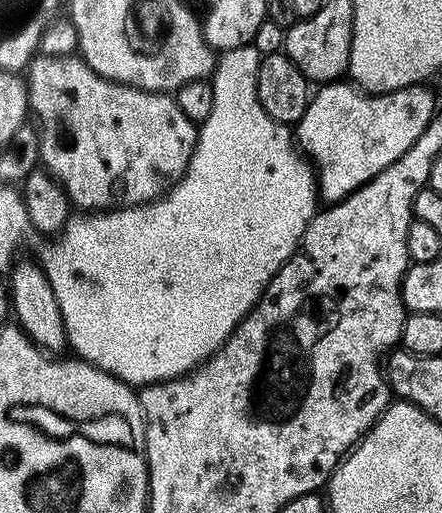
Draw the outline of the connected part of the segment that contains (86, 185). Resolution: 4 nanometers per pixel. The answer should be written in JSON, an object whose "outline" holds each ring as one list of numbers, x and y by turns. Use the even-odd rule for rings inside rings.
{"outline":[[39,55,31,60,31,66,25,72,25,82,27,106,39,132,39,163,62,185,68,200,84,212,149,203,167,194,191,164,197,127,185,117,185,113,181,113,181,109,177,109,170,94,142,91,140,87,126,87,112,79,103,79,75,55]]}

